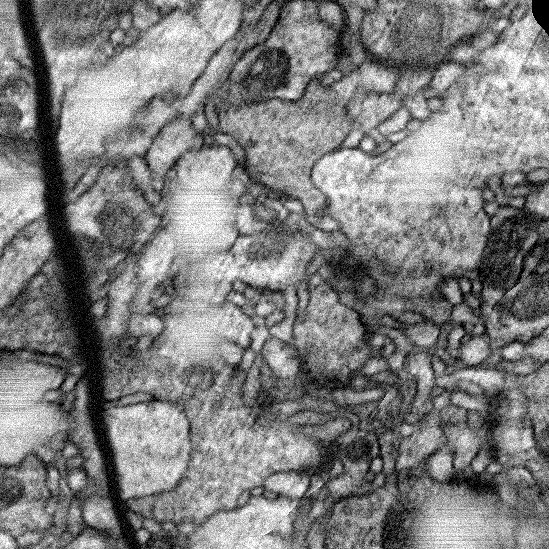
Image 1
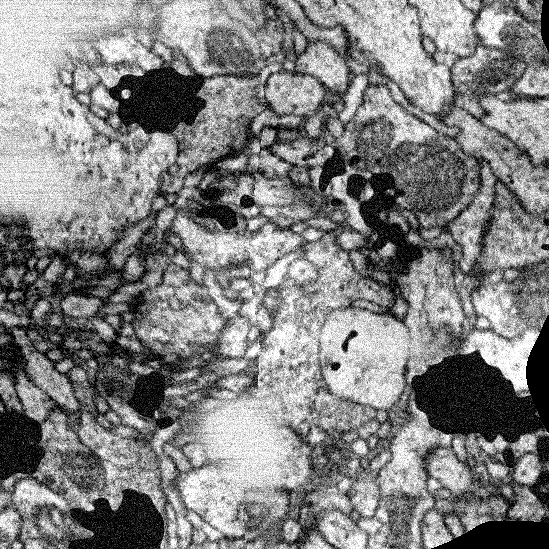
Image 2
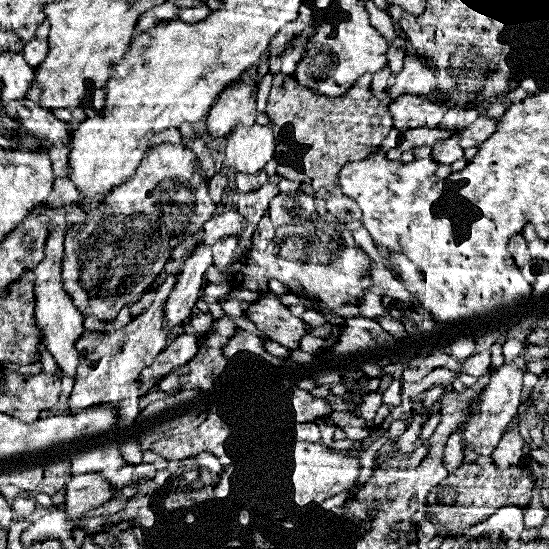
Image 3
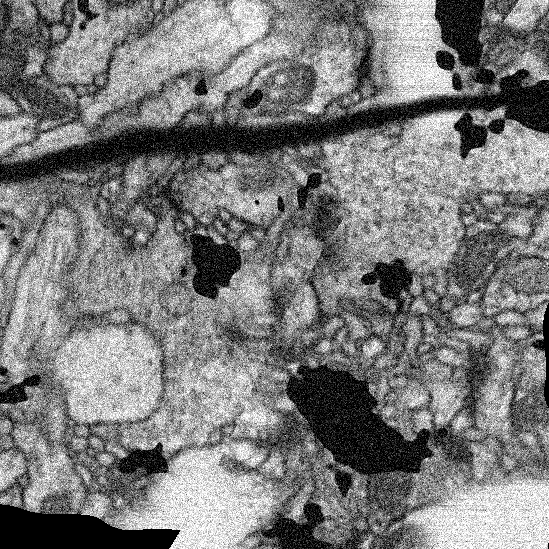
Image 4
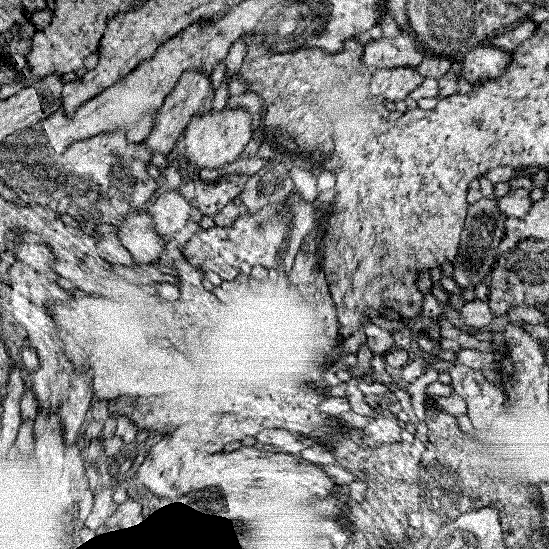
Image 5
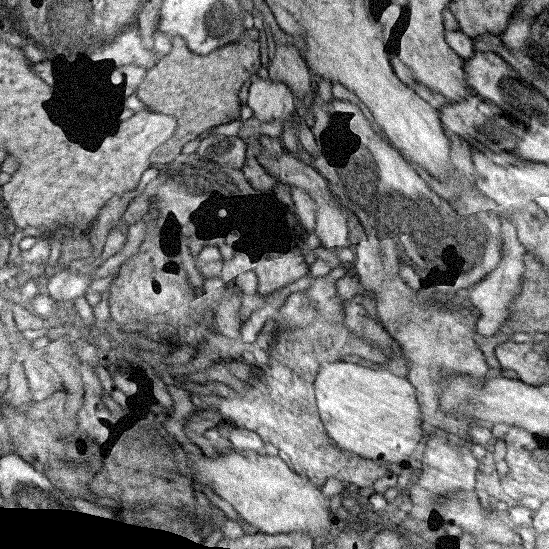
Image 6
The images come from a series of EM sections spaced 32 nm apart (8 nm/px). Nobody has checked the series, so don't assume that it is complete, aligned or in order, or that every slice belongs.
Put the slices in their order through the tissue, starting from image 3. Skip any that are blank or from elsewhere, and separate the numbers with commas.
3, 6, 2, 1, 4, 5

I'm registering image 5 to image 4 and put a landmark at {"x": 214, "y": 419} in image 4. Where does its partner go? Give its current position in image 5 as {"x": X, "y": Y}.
{"x": 233, "y": 433}

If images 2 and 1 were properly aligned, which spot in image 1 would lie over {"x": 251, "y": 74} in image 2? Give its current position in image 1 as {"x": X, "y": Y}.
{"x": 245, "y": 98}

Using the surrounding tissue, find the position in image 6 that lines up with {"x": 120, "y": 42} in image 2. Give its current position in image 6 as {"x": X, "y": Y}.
{"x": 118, "y": 51}

